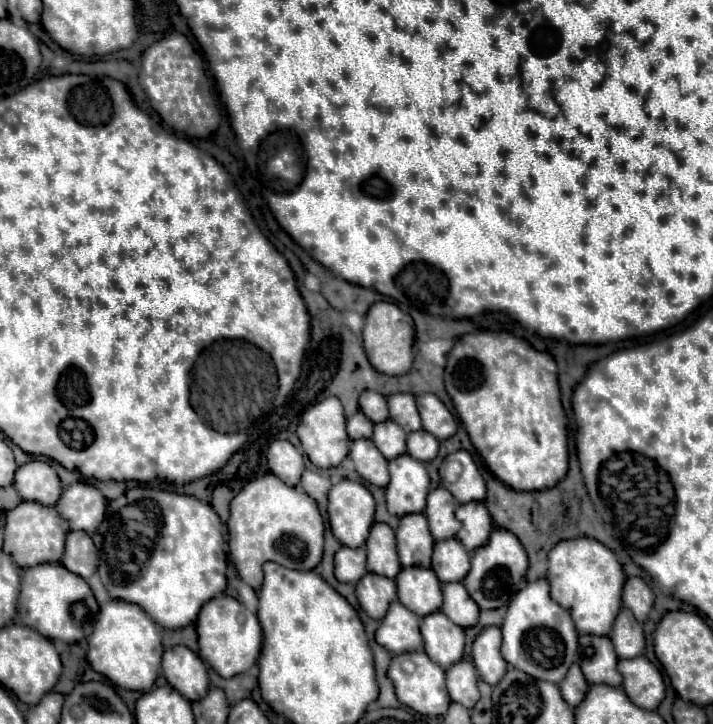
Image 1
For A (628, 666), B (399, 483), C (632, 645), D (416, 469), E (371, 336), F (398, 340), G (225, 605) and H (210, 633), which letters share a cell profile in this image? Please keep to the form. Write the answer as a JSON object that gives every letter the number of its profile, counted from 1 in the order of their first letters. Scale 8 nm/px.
{"A":1,"B":2,"C":3,"D":2,"E":4,"F":4,"G":5,"H":5}

